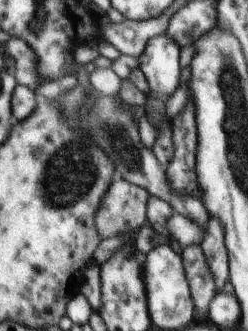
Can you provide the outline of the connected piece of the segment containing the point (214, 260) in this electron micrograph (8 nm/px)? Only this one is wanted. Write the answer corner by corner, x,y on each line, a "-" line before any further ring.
209,216
200,248
215,280
215,294
222,292
228,279
228,253
224,245
223,229
216,218

